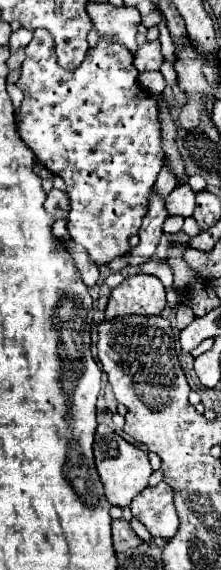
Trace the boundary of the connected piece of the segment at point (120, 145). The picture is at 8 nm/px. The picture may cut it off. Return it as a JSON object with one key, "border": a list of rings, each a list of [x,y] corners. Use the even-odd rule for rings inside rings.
{"border":[[[34,30],[34,38],[26,46],[22,76],[16,86],[24,94],[20,108],[20,138],[34,150],[44,168],[62,176],[66,182],[66,192],[72,200],[68,216],[70,240],[84,246],[96,266],[128,254],[128,238],[140,230],[142,218],[148,212],[148,192],[164,164],[162,146],[158,144],[156,102],[138,86],[138,70],[134,68],[132,54],[120,44],[100,38],[98,46],[88,50],[84,62],[76,70],[66,72],[56,64],[50,34],[46,30]]]}

